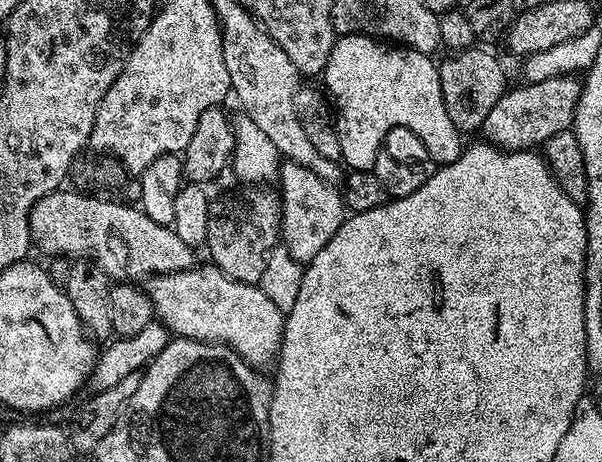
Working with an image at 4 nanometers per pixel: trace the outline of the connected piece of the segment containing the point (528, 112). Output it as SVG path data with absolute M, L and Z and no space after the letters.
M559 75L546 81L521 82L521 87L505 90L503 97L482 121L479 134L483 142L501 151L531 151L539 148L554 133L569 130L576 122L581 80L576 75Z

